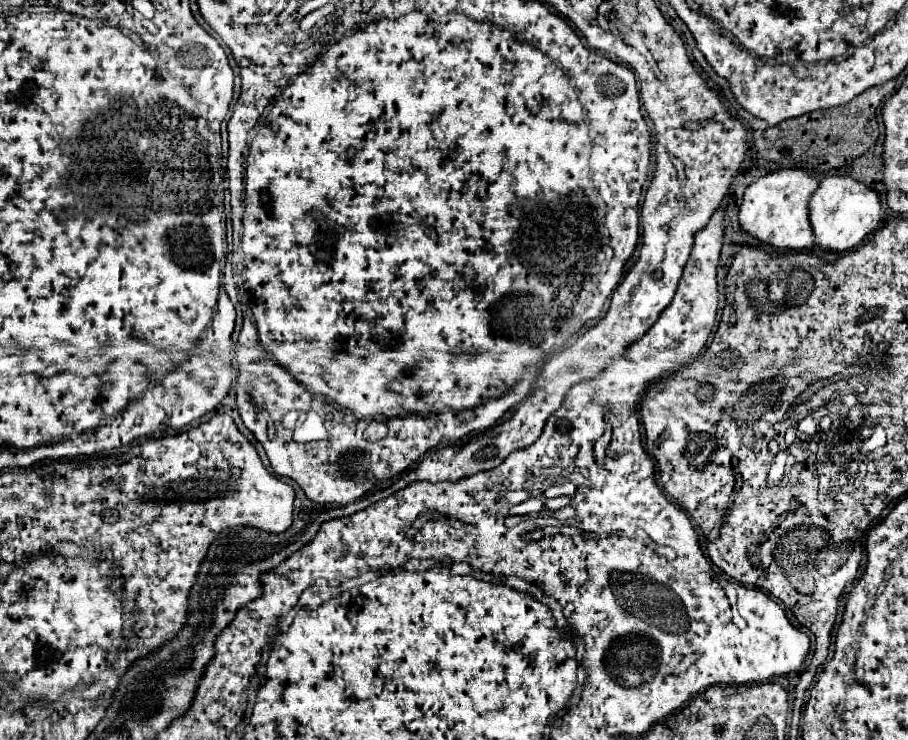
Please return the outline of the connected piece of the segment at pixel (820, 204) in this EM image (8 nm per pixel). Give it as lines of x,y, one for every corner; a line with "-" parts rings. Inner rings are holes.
827,175
811,197
809,221
815,233
815,243
829,251
847,251
859,245
869,233
877,229
881,219
881,197
869,185
849,175

